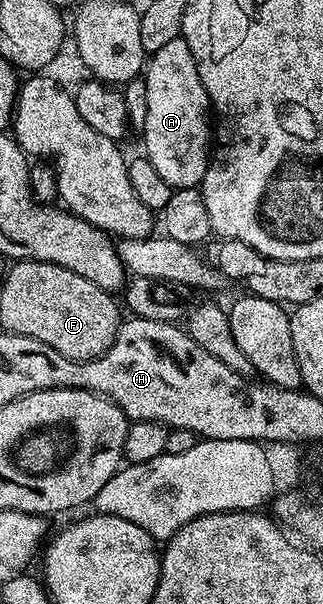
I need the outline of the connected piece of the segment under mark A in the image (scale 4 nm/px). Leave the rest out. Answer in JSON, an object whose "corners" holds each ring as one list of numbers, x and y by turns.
{"corners":[[185,38,170,41,163,49,152,52,143,68,143,78,147,85,144,158,155,165,155,173,169,187,200,188,211,158,211,108]]}

